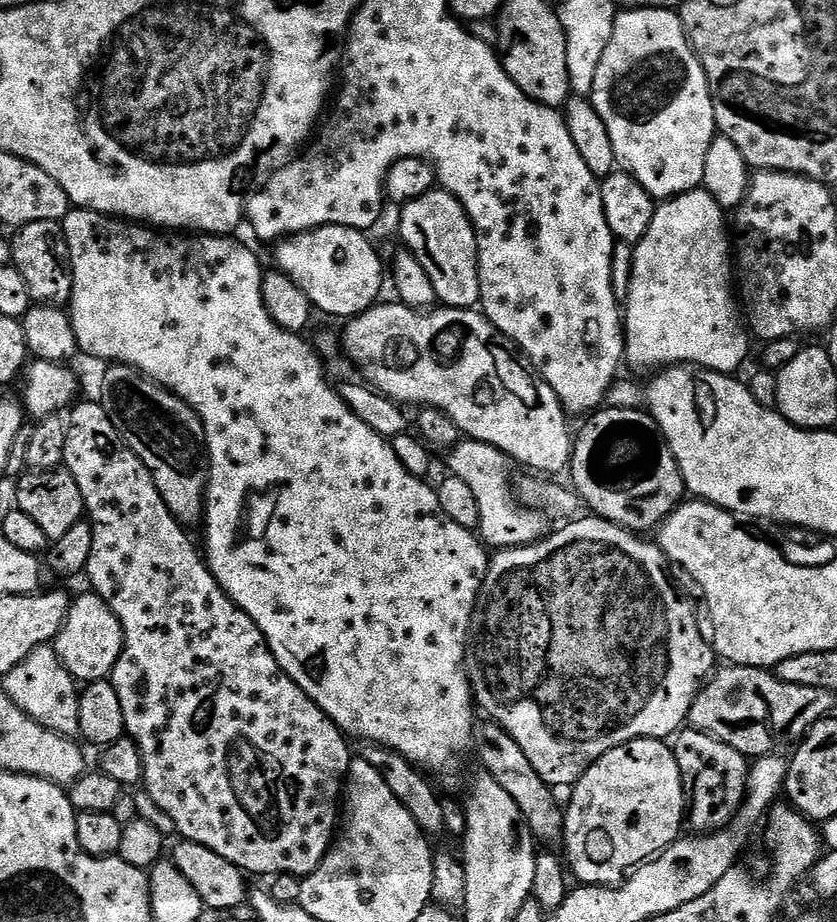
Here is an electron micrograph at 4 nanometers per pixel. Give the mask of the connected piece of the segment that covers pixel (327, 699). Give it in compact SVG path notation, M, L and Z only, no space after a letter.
M69 209L67 215L60 222L64 237L68 241L68 255L72 266L72 299L68 303L68 310L72 317L74 334L76 335L76 347L81 353L85 352L88 356L97 356L104 362L115 362L118 364L129 364L132 368L137 368L145 376L156 383L173 392L182 402L186 402L200 416L200 421L204 424L204 434L206 437L206 447L208 450L208 486L206 489L206 503L202 513L202 525L204 524L204 544L202 543L202 552L206 557L206 563L212 572L212 577L220 583L220 588L228 597L239 606L247 616L262 630L266 638L268 648L274 654L278 666L288 677L297 684L297 686L310 697L317 706L327 714L327 716L336 723L336 727L349 737L361 736L362 739L368 740L373 745L388 748L391 752L398 752L407 758L410 763L419 766L425 773L448 772L456 764L460 752L469 751L472 742L472 730L474 719L472 720L472 708L474 712L474 697L472 686L468 683L468 671L464 669L464 646L468 643L468 622L472 619L472 611L476 605L476 595L480 592L482 582L488 573L489 553L485 545L469 529L458 526L458 522L450 522L440 511L440 503L436 497L436 488L428 485L421 477L412 476L398 462L394 454L391 443L385 437L380 436L362 418L354 415L346 406L346 402L340 397L339 391L335 387L324 381L324 368L321 357L318 355L315 347L308 344L303 339L303 335L287 332L282 330L270 318L266 310L265 303L262 302L261 278L264 273L263 266L260 266L259 260L255 254L244 245L232 240L231 237L214 236L211 234L177 234L174 232L163 232L155 230L145 225L125 221L117 217L105 216L101 212L92 212L88 209Z

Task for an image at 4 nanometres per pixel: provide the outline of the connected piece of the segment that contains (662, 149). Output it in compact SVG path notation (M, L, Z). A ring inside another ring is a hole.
M666 8L617 11L614 34L610 34L602 62L598 62L590 99L602 122L606 122L606 134L610 134L610 146L614 146L616 168L631 172L653 200L673 200L675 196L703 185L706 154L718 135L718 129L708 79L675 11Z

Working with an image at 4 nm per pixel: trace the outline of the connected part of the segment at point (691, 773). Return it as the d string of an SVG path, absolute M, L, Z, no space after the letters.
M691 726L676 733L674 751L684 783L687 827L693 833L707 834L729 824L744 802L749 757L734 750L734 746L726 746L726 742L715 740Z

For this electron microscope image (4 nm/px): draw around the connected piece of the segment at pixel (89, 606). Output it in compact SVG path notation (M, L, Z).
M85 591L85 596L76 596L66 614L66 622L56 636L54 647L58 658L70 670L77 682L108 680L124 649L124 631L110 606L95 592Z

